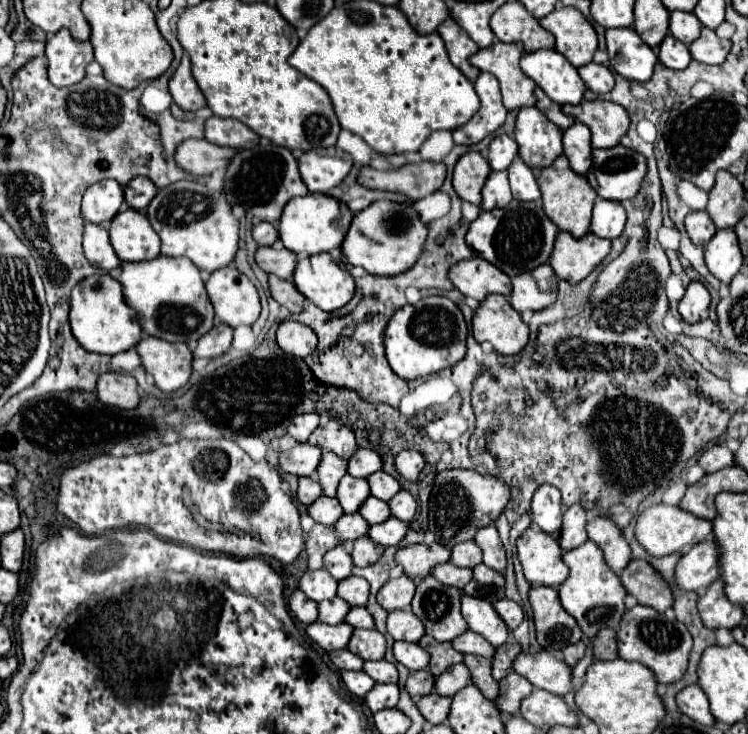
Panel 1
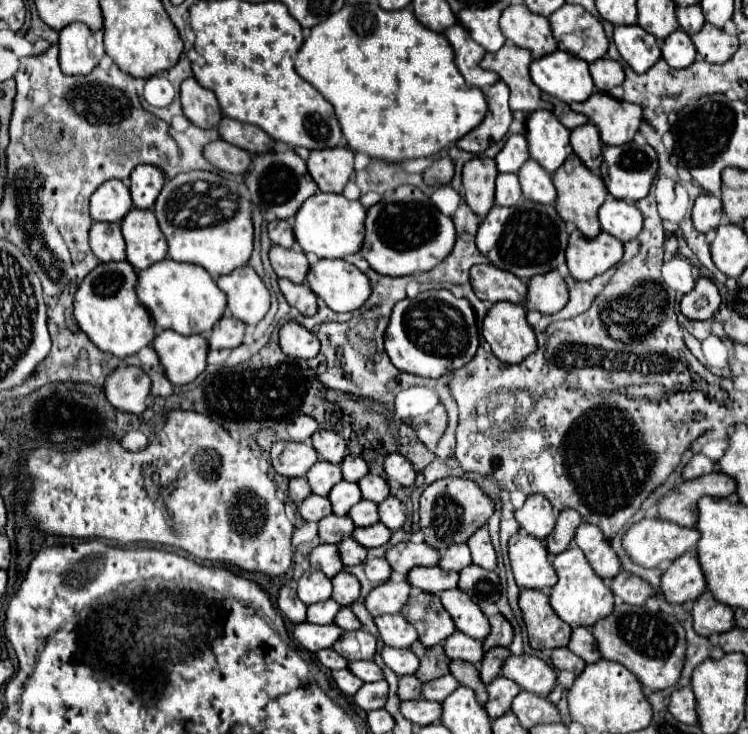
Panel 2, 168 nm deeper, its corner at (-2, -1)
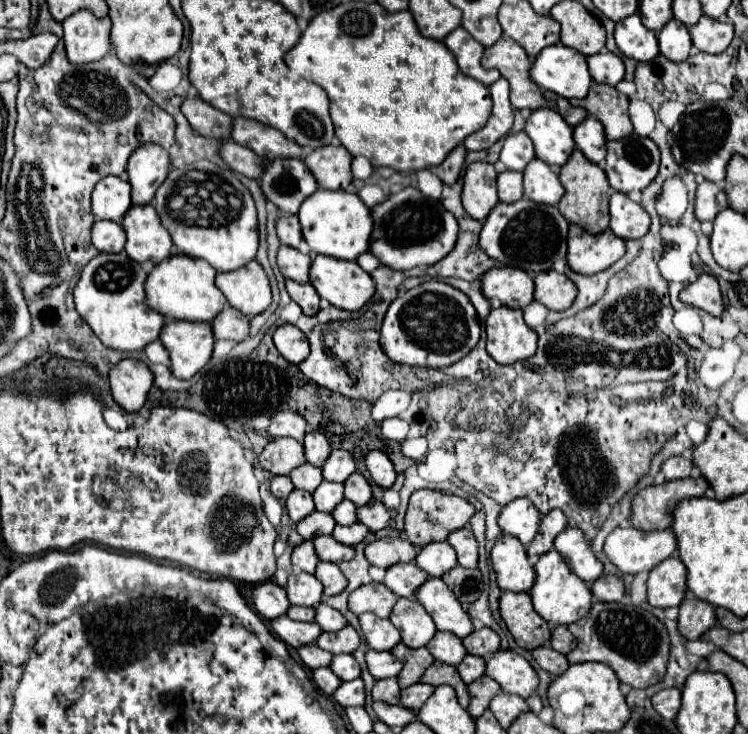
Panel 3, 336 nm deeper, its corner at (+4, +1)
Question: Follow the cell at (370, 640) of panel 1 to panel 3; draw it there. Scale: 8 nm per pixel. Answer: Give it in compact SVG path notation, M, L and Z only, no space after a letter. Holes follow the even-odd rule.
M344 626L338 632L322 632L318 636L316 644L322 650L328 650L332 654L352 654L360 644L360 636L358 636L358 632L354 628Z

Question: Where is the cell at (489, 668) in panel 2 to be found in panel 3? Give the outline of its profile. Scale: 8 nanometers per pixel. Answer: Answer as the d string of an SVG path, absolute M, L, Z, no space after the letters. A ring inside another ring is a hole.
M468 654L468 656L464 656L462 664L458 664L458 666L456 666L456 670L458 670L460 678L462 678L466 684L470 684L470 682L478 680L478 678L484 674L484 668L486 668L484 658L470 656L470 654Z

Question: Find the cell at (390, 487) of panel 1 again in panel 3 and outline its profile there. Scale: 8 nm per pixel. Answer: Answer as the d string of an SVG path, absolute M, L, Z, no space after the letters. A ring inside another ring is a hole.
M354 472L346 482L344 482L344 498L348 498L350 502L354 502L356 506L364 506L370 502L372 498L372 490L370 490L370 484L368 480Z

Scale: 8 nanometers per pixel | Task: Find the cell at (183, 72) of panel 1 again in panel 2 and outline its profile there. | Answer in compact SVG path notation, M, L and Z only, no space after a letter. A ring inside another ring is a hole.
M192 76L182 82L180 98L182 98L182 110L192 124L200 128L218 126L222 112L220 112L216 96L210 90L202 88Z

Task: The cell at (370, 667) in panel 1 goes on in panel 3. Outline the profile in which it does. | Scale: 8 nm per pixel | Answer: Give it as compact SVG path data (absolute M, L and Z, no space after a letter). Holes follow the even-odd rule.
M352 654L332 656L330 670L334 670L334 674L336 674L340 680L344 680L344 682L346 682L346 680L360 678L360 666L358 666L358 662L354 660Z

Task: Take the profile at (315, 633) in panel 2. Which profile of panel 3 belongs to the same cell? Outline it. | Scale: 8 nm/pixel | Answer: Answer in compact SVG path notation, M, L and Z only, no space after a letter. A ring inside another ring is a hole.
M288 616L272 620L272 630L280 636L282 642L286 642L292 648L298 648L298 646L314 642L322 632L316 622L312 622L312 624L296 622L296 620L290 620Z

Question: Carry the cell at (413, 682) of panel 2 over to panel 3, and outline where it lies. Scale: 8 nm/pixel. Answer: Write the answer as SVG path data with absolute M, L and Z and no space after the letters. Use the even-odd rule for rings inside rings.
M384 678L384 680L376 680L374 688L372 688L372 698L374 700L382 700L386 704L398 704L400 700L400 686L396 678Z

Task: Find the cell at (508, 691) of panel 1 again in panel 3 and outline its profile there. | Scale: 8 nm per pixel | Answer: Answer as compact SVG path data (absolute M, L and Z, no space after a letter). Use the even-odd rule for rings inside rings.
M482 676L476 682L472 682L468 686L468 694L470 694L470 706L468 706L468 714L472 718L478 718L490 704L490 700L500 692L500 686L496 680Z

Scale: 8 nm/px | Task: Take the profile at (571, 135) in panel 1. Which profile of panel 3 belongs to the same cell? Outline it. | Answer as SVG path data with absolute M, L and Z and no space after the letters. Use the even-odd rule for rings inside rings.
M588 116L582 124L574 128L574 142L584 152L584 156L594 162L602 164L606 158L606 134L602 122L594 116Z

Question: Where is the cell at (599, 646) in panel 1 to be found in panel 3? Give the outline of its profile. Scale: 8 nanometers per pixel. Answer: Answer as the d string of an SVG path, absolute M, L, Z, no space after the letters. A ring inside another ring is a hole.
M556 626L552 628L552 638L550 638L550 646L562 654L568 654L574 646L576 646L576 640L574 636L566 630L566 626Z

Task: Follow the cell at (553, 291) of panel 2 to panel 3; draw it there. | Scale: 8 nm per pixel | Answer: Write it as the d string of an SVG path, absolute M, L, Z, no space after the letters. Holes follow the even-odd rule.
M546 270L540 272L536 278L536 292L534 292L534 300L544 304L550 310L562 312L566 308L572 306L572 302L576 300L578 290L574 288L574 282L564 276L558 274L556 270Z

